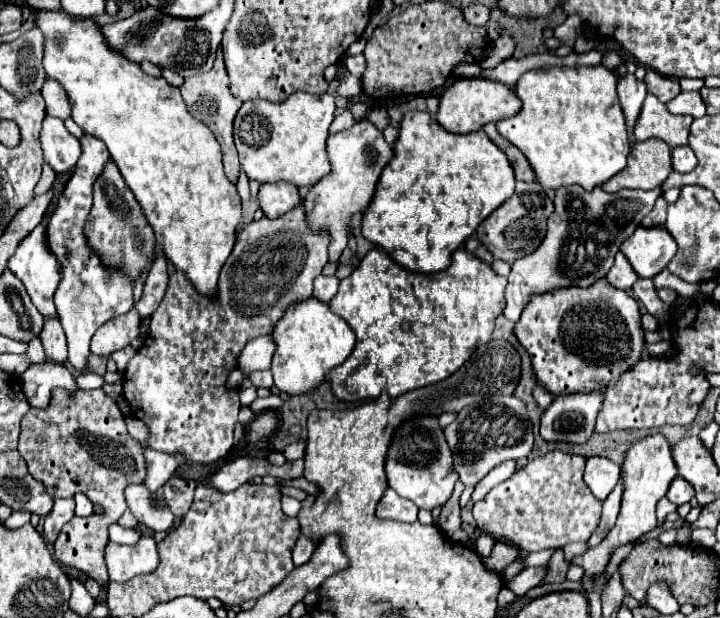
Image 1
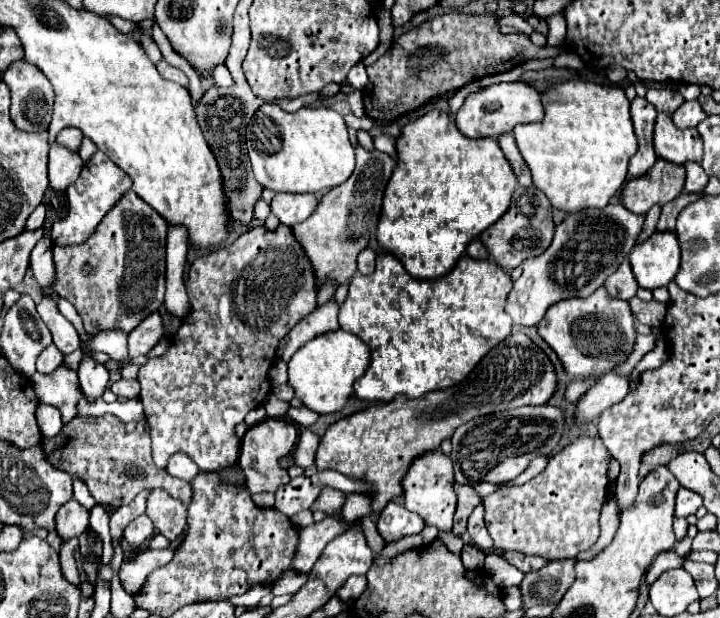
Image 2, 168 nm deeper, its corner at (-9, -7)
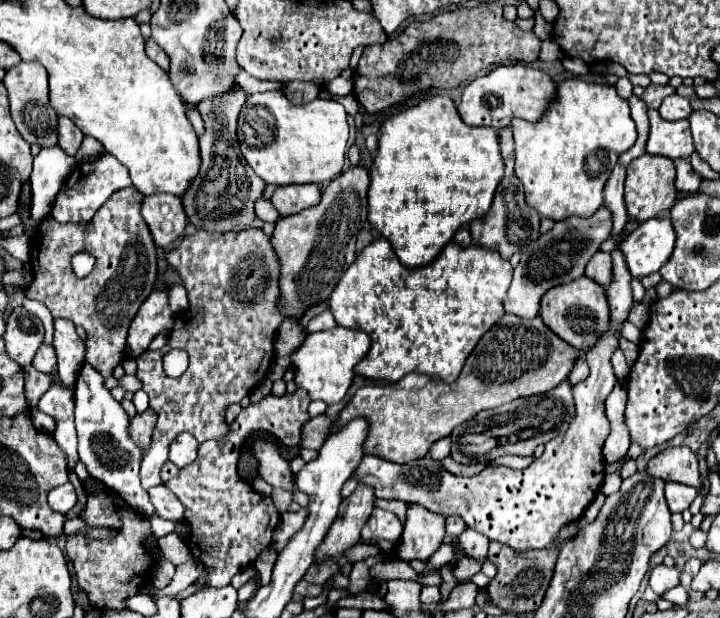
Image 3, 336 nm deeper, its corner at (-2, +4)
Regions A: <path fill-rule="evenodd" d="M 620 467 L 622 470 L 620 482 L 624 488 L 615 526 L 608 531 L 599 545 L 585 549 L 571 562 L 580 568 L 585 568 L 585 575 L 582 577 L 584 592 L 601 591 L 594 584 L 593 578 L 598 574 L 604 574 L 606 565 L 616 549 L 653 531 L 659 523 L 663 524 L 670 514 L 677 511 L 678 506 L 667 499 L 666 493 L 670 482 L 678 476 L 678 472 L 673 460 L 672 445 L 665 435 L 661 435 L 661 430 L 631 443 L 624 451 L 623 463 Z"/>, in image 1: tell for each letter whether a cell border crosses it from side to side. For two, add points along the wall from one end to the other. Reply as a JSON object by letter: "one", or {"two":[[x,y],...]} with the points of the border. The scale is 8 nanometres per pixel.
{"A":{"two":[[666,496],[663,496],[655,506],[655,517],[659,522]]}}

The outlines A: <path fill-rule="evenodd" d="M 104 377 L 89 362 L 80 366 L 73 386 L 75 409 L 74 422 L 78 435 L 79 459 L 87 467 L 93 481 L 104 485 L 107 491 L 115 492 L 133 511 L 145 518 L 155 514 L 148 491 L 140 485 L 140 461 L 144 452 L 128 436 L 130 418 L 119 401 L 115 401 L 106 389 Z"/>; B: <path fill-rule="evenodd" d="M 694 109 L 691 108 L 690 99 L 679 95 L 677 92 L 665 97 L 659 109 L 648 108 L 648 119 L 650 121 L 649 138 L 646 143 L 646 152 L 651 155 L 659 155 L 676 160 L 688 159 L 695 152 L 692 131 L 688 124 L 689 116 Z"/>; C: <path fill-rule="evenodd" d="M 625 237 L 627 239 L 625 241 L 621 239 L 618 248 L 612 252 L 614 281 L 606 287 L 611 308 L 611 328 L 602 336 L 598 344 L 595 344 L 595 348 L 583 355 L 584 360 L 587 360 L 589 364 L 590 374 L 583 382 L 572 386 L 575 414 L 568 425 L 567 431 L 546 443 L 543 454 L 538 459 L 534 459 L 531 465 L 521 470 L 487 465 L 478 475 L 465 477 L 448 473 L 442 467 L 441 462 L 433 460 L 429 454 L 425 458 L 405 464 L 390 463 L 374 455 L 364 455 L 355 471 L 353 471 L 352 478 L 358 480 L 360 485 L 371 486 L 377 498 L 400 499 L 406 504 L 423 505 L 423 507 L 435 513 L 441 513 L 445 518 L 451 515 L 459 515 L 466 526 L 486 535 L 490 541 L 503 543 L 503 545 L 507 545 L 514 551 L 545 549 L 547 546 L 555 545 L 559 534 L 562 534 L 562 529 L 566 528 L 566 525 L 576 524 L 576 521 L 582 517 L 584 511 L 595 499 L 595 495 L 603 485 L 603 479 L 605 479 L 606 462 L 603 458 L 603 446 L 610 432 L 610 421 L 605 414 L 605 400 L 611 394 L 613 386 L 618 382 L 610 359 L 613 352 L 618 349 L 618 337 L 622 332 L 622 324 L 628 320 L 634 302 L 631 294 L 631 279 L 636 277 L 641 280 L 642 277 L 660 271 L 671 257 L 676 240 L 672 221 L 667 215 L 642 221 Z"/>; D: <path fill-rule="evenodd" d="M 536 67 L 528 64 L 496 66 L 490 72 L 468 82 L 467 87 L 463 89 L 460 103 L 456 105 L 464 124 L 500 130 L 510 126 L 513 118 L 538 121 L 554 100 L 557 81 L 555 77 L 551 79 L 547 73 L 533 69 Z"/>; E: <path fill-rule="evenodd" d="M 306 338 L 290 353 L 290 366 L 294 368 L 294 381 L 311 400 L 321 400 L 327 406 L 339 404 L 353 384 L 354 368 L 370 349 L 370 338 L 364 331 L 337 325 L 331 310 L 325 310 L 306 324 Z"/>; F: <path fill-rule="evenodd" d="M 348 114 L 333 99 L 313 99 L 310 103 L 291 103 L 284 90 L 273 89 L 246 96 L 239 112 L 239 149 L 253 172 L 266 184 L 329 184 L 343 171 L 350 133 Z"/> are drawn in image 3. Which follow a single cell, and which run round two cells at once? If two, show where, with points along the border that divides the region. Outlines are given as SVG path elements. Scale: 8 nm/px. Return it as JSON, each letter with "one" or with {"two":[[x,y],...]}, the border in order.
{"A":"one","B":{"two":[[658,109],[658,112],[669,120],[687,119]]},"C":{"two":[[619,248],[627,271],[632,276]]},"D":"one","E":{"two":[[336,325],[324,330],[307,333]]},"F":"one"}

